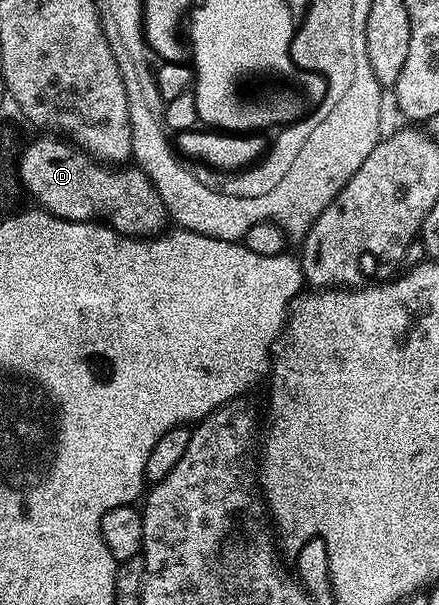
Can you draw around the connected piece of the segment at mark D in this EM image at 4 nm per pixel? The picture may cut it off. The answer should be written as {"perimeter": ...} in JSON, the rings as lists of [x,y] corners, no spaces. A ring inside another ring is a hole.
{"perimeter":[[[52,134],[40,137],[42,140],[33,140],[29,145],[24,145],[19,156],[21,169],[21,187],[38,200],[40,207],[53,216],[64,220],[87,220],[90,222],[101,221],[116,232],[134,238],[152,238],[161,235],[167,228],[167,213],[163,206],[163,198],[159,198],[159,190],[143,174],[143,170],[136,166],[110,166],[100,160],[88,156],[86,152],[78,149],[77,145],[70,144],[64,138]]]}

